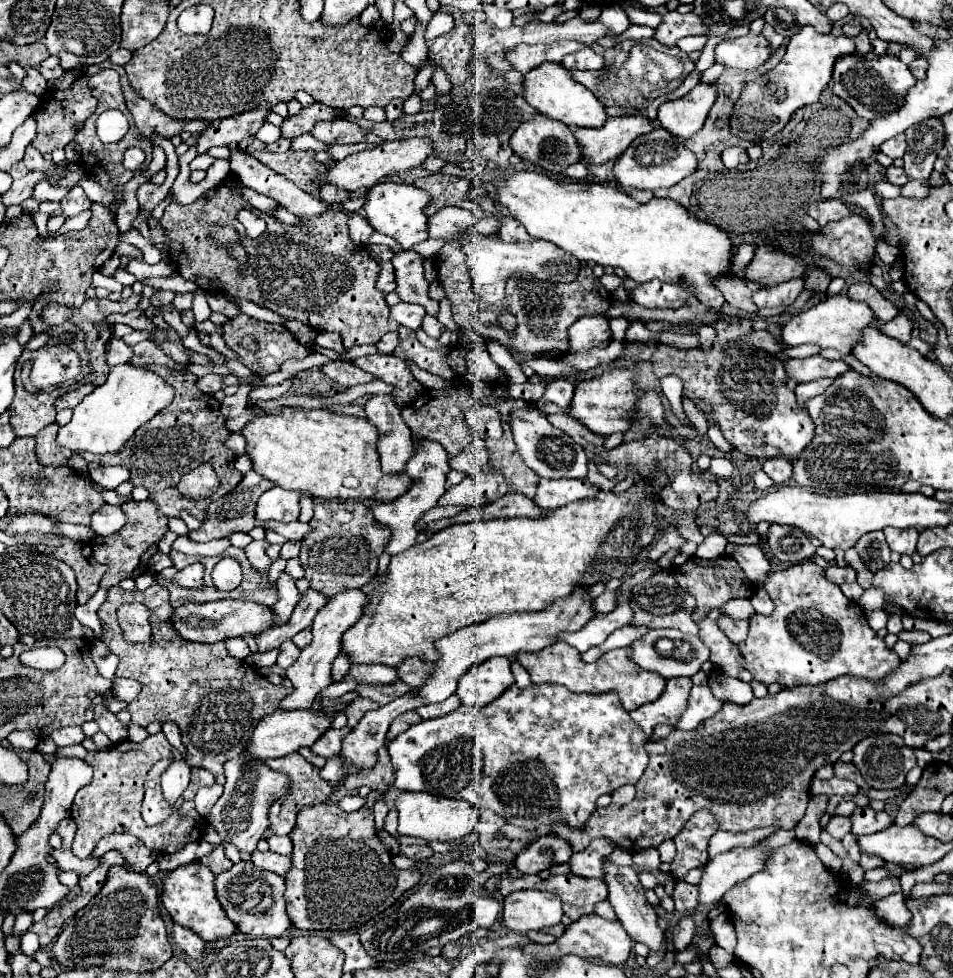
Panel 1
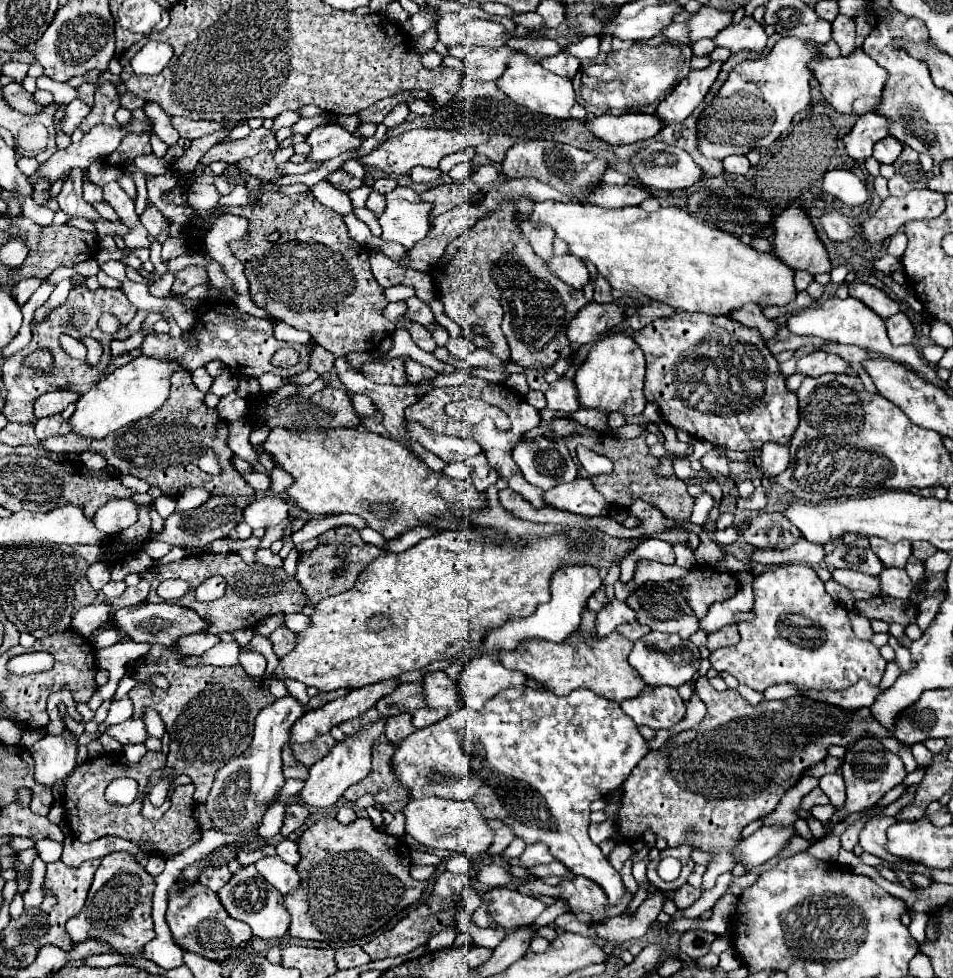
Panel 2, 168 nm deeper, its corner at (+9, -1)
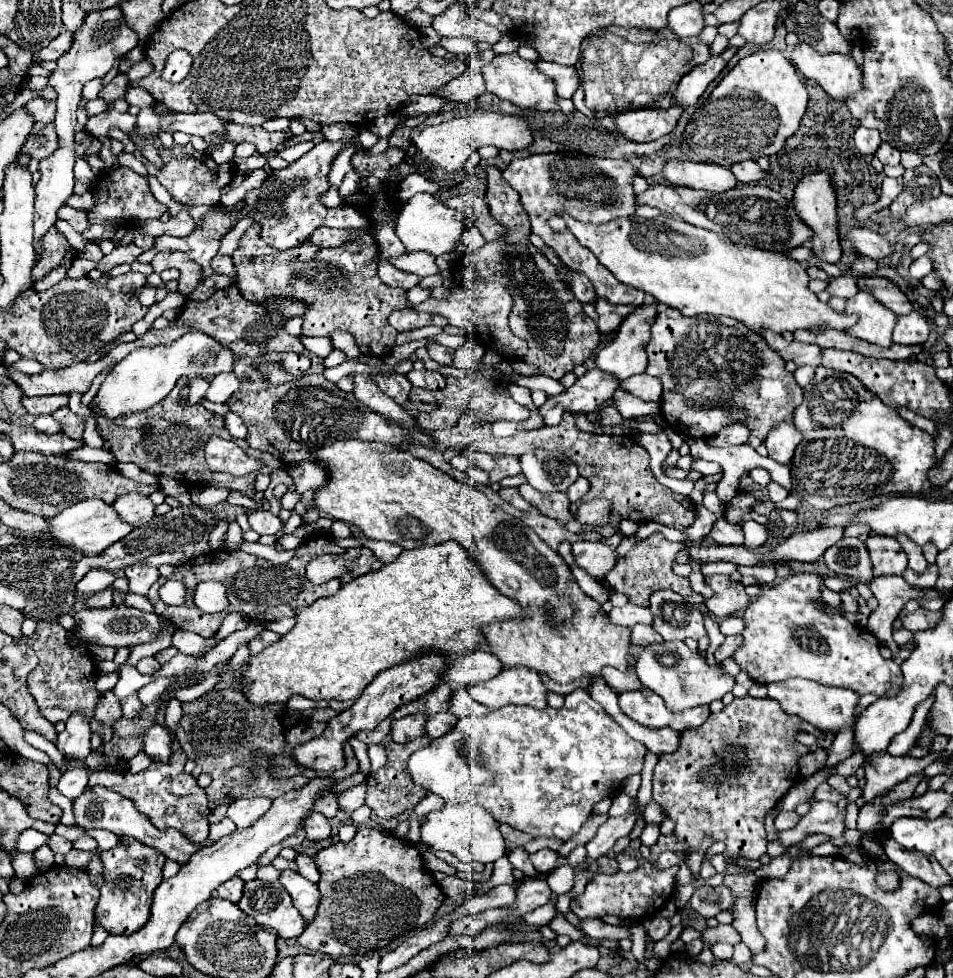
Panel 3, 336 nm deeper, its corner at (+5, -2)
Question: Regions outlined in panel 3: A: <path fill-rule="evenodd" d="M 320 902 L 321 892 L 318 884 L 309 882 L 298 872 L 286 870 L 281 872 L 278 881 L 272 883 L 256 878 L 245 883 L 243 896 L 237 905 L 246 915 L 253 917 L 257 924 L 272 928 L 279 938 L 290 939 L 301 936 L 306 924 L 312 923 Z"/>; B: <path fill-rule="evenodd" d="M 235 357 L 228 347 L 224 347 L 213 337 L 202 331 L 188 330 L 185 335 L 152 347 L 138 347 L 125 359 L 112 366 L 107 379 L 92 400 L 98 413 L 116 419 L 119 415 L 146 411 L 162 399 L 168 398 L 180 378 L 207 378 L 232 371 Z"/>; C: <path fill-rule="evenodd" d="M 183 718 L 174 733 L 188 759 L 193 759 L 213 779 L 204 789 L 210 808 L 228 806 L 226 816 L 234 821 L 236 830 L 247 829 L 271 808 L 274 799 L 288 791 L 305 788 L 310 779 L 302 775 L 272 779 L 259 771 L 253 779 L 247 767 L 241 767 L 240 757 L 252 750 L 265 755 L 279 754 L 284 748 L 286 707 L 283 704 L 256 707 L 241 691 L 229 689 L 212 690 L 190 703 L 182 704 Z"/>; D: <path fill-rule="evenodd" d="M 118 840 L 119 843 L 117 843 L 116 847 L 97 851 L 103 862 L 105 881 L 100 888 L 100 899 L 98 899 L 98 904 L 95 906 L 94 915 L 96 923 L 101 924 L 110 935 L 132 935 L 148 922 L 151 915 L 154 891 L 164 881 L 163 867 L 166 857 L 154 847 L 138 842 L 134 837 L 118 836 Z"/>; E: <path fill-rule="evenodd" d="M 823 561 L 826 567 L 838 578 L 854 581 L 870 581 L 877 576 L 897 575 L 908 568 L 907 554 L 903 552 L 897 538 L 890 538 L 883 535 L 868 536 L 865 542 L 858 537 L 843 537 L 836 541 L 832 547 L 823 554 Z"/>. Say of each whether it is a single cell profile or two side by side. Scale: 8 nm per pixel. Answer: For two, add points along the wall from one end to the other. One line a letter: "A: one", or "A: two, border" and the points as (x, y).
A: two, border (279, 880), (281, 886), (288, 893), (292, 904), (306, 923)
B: one
C: two, border (273, 799), (263, 795), (252, 798), (242, 797), (236, 798), (227, 805)
D: one
E: two, border (864, 542), (869, 559), (874, 576)

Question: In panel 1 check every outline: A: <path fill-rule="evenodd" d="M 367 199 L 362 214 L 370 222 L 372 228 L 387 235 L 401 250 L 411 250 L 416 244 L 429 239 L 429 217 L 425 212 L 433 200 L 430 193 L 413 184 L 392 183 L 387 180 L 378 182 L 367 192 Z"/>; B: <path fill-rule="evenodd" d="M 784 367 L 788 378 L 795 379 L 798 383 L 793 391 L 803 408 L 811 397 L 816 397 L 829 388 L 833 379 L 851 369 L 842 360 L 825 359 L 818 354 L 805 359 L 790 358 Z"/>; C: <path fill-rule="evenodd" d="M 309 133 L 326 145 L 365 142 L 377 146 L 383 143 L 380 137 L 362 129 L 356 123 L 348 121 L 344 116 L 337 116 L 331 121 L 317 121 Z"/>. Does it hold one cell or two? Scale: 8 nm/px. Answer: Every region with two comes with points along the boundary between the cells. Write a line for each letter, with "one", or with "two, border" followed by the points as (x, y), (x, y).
A: one
B: two, border (832, 379), (822, 377), (798, 383)
C: one

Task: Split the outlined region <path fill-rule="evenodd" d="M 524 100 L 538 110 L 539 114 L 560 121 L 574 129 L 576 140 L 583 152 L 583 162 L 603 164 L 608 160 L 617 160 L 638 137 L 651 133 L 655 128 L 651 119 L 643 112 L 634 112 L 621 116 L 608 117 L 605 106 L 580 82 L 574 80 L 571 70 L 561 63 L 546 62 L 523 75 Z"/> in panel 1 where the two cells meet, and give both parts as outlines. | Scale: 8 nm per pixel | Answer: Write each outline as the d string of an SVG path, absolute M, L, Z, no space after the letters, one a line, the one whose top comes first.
M546 62L535 69L531 69L523 75L524 87L522 96L524 100L538 110L539 114L560 121L568 125L571 129L575 128L597 128L602 126L606 119L605 106L599 103L598 98L589 89L586 89L580 82L574 80L571 70L564 68L561 63Z
M643 112L611 116L597 128L575 128L574 135L583 152L583 162L603 164L617 160L638 137L655 128Z

